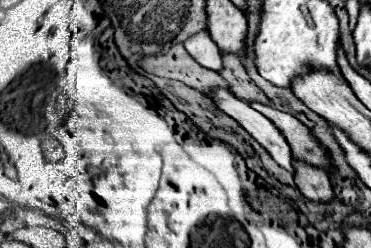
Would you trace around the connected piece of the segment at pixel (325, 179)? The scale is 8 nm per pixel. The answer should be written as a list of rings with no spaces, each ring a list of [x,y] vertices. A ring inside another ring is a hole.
[[[297,160],[295,184],[301,190],[301,194],[309,200],[331,202],[335,198],[335,190],[333,190],[329,174],[321,168],[313,168],[313,166],[299,162],[299,160]]]

